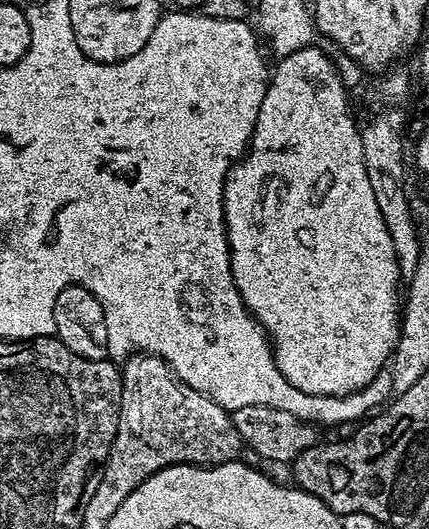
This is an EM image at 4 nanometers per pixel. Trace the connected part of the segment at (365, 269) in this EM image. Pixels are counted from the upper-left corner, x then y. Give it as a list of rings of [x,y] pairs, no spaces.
[[[317,48],[300,49],[280,58],[276,62],[277,66],[272,66],[269,89],[263,95],[263,107],[259,107],[259,119],[255,123],[253,138],[249,140],[245,156],[230,169],[225,180],[223,211],[235,287],[253,318],[268,335],[279,371],[293,387],[299,387],[299,391],[307,395],[342,397],[366,389],[390,364],[397,341],[401,337],[403,274],[401,265],[397,262],[395,243],[391,243],[391,235],[387,231],[387,223],[383,223],[383,215],[379,215],[375,190],[367,179],[359,125],[358,122],[353,122],[353,117],[349,114],[349,97],[345,94],[348,93],[347,86],[337,74],[334,58],[329,58],[323,50]]]

